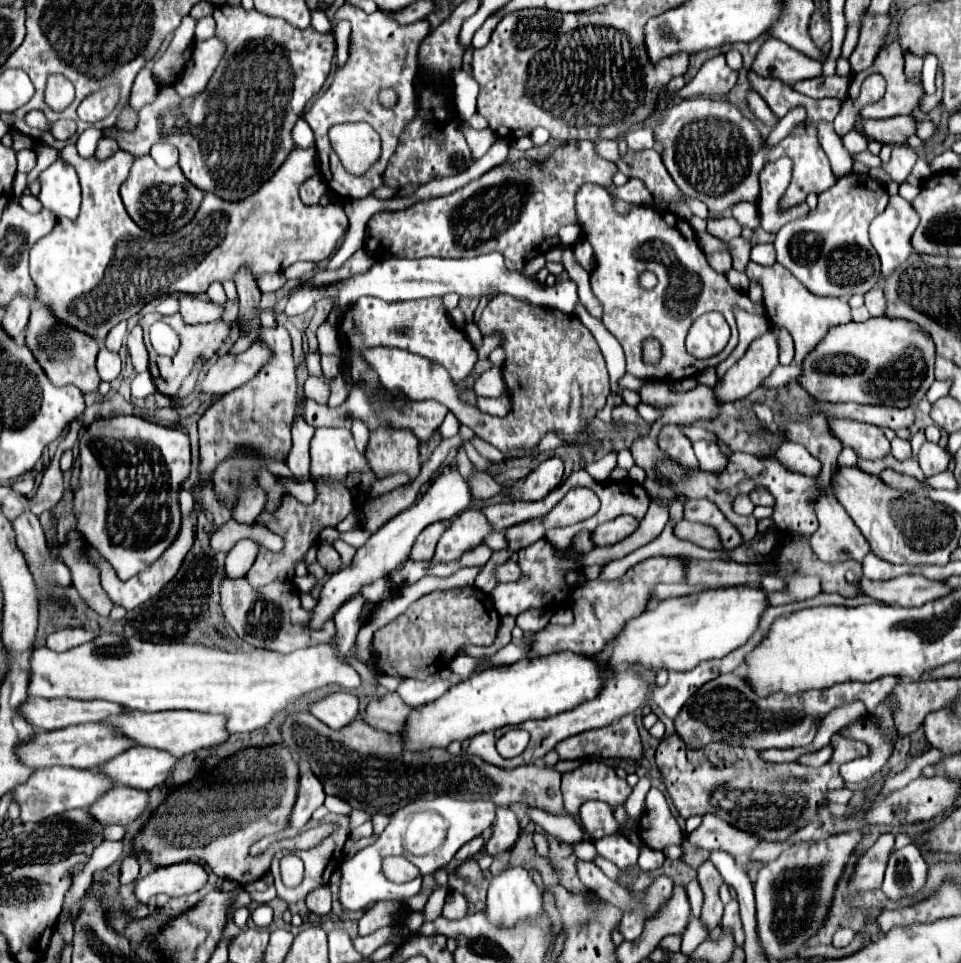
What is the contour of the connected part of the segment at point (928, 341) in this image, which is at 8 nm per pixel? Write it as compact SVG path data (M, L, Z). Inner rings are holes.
M874 317L864 323L846 323L832 327L830 333L818 343L814 353L806 357L802 365L802 387L818 401L830 403L864 403L864 405L888 405L888 407L914 407L928 393L934 383L934 341L918 323L894 317Z

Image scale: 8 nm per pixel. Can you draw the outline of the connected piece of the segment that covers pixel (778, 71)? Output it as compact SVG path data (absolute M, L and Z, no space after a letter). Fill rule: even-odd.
M768 39L752 63L752 71L760 77L776 77L784 83L796 83L800 79L822 75L822 63L798 53L780 39Z

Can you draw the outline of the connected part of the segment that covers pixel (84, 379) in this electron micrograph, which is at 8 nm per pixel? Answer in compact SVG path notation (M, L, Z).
M34 307L28 323L26 345L30 345L30 351L34 357L38 357L42 369L46 369L46 375L50 375L50 381L54 381L54 385L76 385L82 393L92 393L98 389L100 381L96 383L94 363L100 345L92 337L82 337L82 333L74 333L74 329L66 329L66 325L54 325L54 317L50 317L46 309Z

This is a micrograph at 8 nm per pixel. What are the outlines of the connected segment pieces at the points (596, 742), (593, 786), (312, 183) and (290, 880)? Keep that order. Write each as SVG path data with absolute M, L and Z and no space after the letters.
M622 717L610 727L584 731L574 737L568 737L556 745L556 753L562 761L574 759L608 759L608 757L624 757L636 763L642 763L644 749L640 741L640 733L634 717Z
M584 763L574 771L562 773L564 809L570 815L578 815L578 809L588 799L606 801L610 807L622 805L630 795L630 785L618 779L616 769L604 763Z
M314 175L300 185L300 199L306 205L316 205L320 201L320 197L326 193L326 189L328 189L326 183L322 179L316 179L316 175Z
M292 853L284 855L280 861L280 873L282 873L282 883L286 887L298 887L298 883L302 883L304 879L304 865L300 857Z

